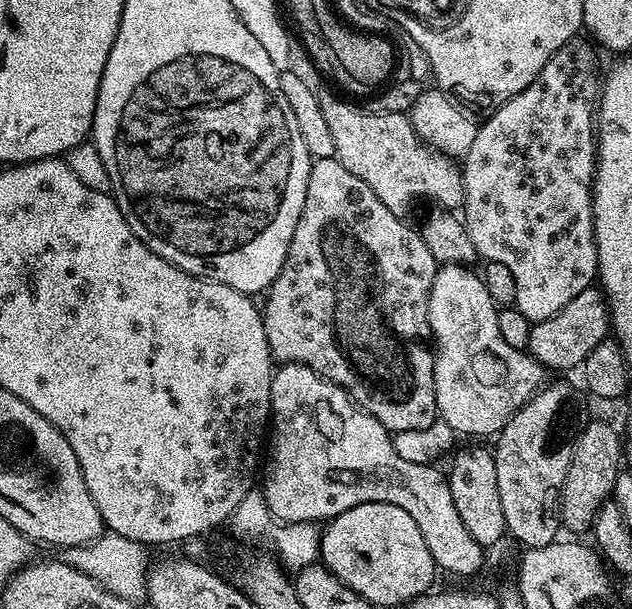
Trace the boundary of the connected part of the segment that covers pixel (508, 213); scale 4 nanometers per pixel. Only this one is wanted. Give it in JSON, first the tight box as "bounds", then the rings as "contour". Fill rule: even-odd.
{"bounds":[460,34,603,322],"contour":[[[578,34],[568,40],[549,59],[547,66],[543,66],[543,70],[535,78],[535,82],[531,82],[531,86],[527,86],[527,90],[515,94],[515,98],[492,109],[486,115],[489,117],[486,118],[485,124],[483,120],[483,123],[478,127],[475,142],[471,142],[471,150],[467,150],[463,163],[460,165],[461,185],[465,187],[463,221],[466,232],[470,235],[471,242],[474,243],[477,255],[482,261],[499,262],[503,266],[507,266],[507,270],[511,270],[511,275],[515,277],[515,306],[523,314],[523,318],[527,318],[531,322],[546,320],[559,314],[559,310],[563,310],[563,306],[567,306],[567,302],[571,302],[571,298],[575,298],[575,294],[583,294],[583,290],[587,290],[598,279],[597,244],[593,233],[593,175],[597,169],[595,117],[599,107],[603,80],[599,72],[597,76],[596,51],[598,52],[598,49],[584,35]]]}

